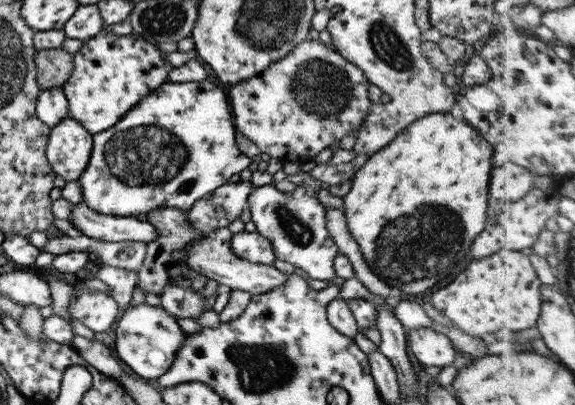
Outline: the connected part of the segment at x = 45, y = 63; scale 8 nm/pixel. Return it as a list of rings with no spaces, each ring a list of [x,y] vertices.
[[[63,48],[39,50],[36,54],[37,85],[47,91],[51,87],[61,89],[74,70],[73,54]]]

